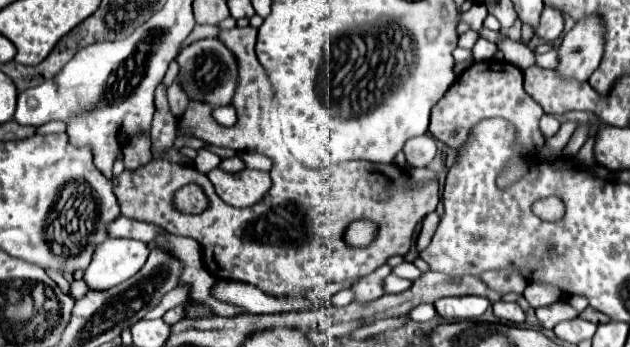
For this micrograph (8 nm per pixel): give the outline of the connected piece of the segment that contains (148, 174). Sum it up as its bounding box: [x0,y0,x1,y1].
[114,26,440,298]

